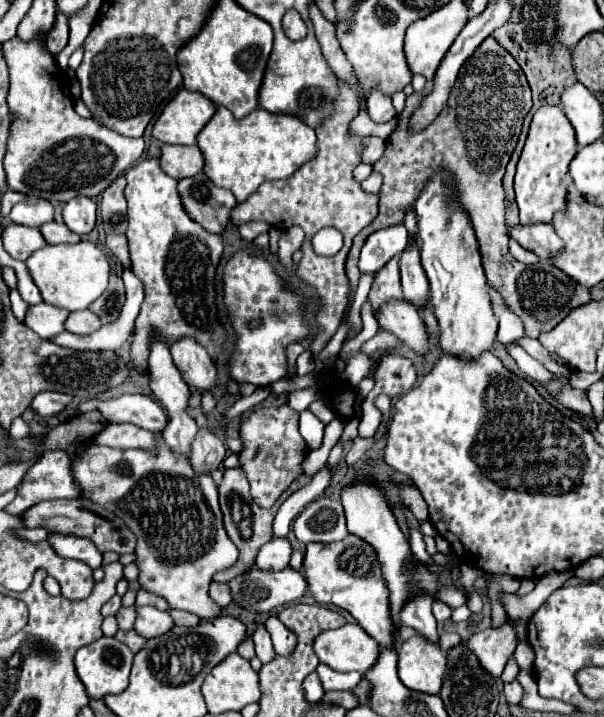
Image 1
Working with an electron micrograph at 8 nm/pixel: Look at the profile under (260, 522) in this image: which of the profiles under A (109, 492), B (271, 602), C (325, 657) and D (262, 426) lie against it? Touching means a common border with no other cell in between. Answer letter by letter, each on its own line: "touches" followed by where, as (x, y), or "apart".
A: touches (226, 534)
B: touches (240, 574)
C: apart
D: touches (251, 494)

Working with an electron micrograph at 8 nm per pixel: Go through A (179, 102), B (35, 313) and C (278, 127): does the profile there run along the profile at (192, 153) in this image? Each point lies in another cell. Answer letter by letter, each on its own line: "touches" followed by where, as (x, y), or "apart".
A: touches (179, 144)
B: apart
C: touches (202, 155)

